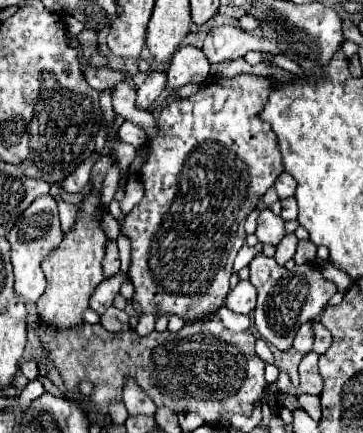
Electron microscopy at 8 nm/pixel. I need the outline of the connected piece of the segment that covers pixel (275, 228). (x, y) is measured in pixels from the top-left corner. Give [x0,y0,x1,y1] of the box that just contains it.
[255,208,285,244]

